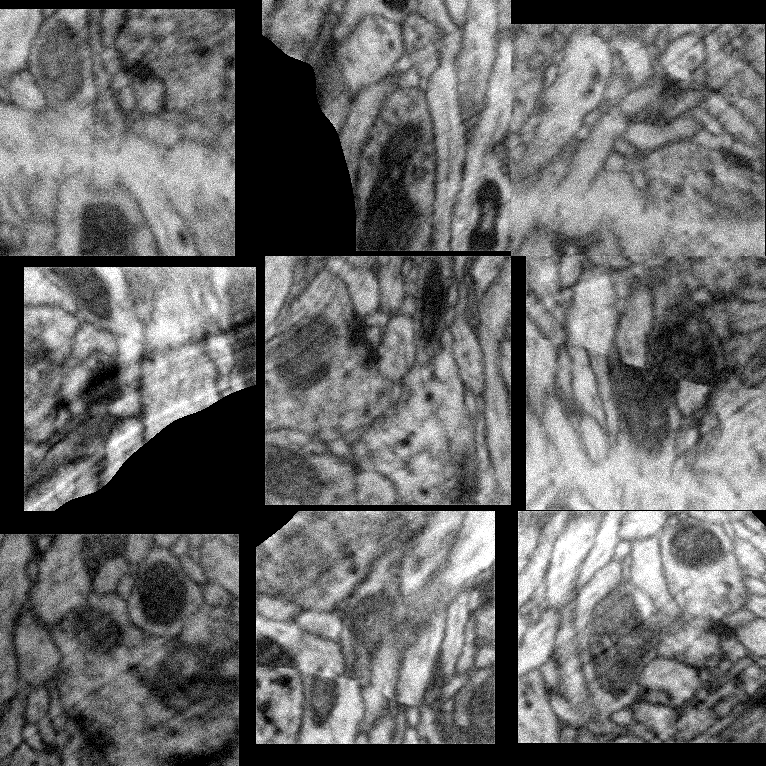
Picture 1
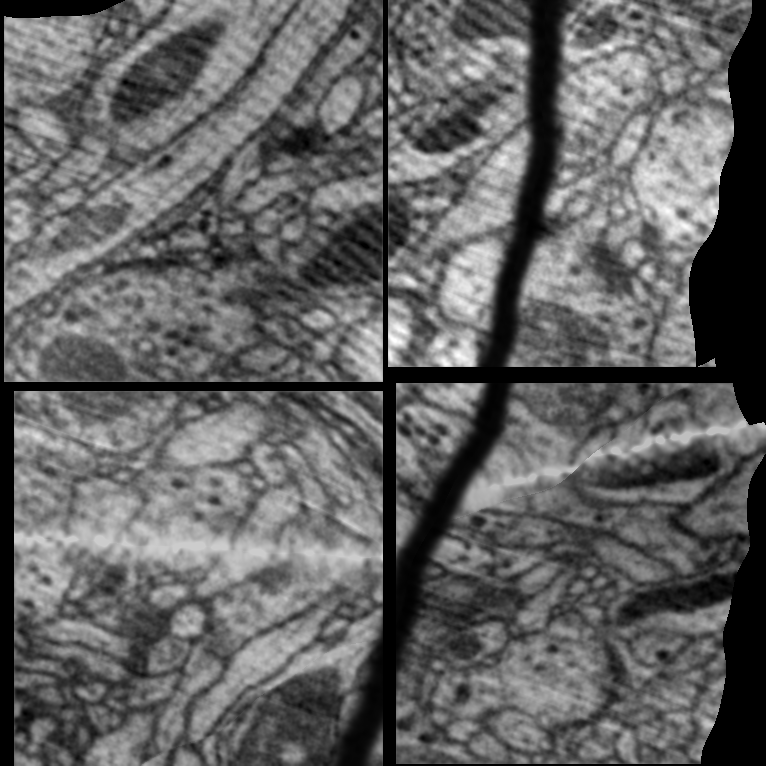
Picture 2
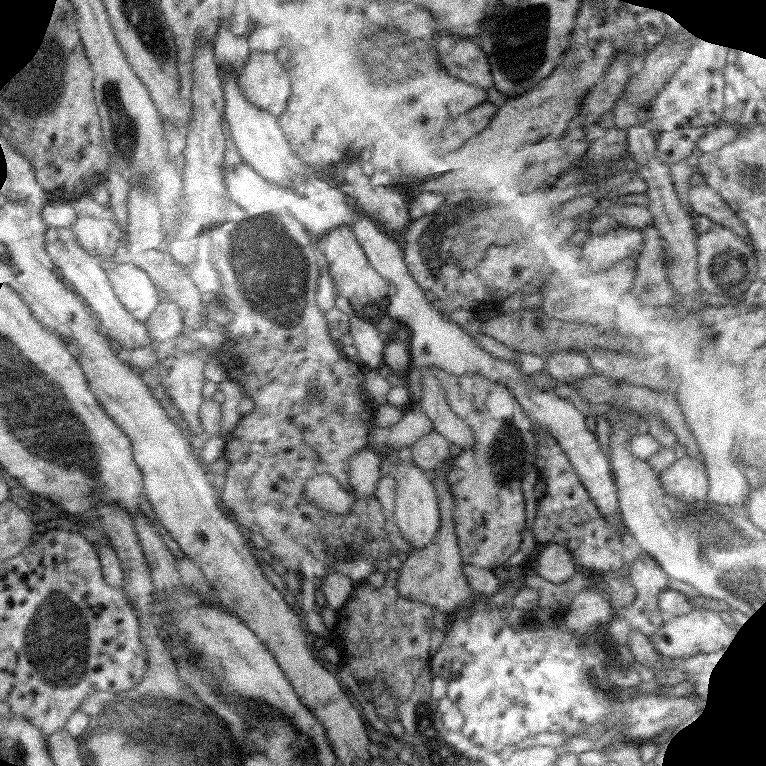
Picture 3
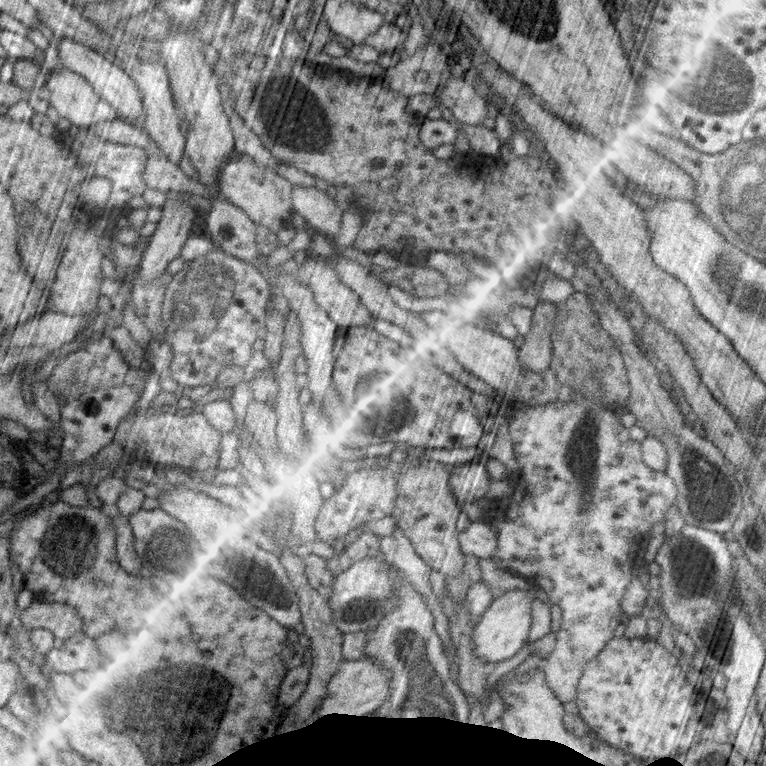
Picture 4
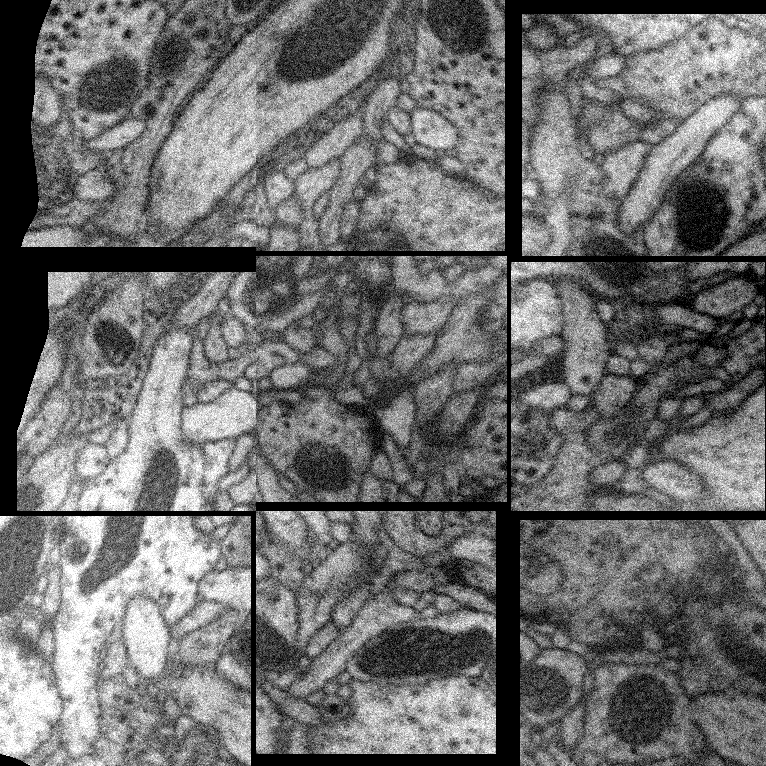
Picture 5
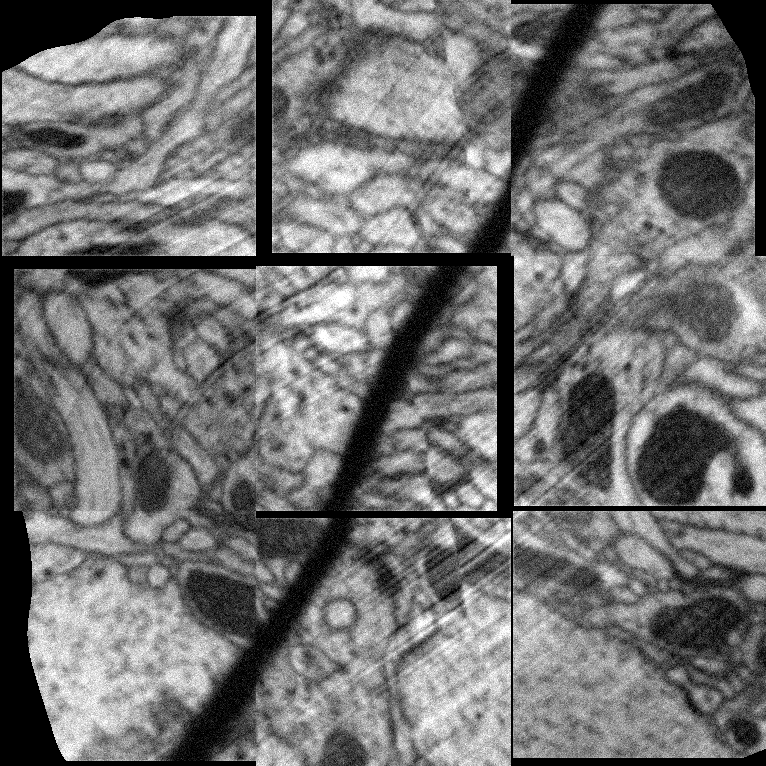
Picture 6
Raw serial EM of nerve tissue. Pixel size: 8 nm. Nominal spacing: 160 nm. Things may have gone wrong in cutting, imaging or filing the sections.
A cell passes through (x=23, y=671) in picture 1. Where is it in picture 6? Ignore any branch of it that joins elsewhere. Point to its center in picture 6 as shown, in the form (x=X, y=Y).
(x=634, y=551)

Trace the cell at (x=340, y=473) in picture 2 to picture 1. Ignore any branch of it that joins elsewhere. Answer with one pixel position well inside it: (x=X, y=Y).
(x=733, y=120)

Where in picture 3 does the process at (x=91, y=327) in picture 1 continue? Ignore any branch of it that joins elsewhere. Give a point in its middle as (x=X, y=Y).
(x=463, y=59)

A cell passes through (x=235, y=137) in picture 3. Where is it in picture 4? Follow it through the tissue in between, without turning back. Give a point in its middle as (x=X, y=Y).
(x=105, y=79)

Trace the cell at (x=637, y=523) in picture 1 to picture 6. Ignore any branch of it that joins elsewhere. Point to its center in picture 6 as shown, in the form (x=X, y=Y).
(x=67, y=323)

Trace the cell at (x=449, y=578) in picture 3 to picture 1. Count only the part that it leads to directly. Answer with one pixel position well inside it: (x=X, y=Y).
(x=396, y=346)

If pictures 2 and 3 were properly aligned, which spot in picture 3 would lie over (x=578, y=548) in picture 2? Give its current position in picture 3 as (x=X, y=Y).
(x=628, y=138)

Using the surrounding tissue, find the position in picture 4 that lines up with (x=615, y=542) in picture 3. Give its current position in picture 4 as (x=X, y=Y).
(x=423, y=546)

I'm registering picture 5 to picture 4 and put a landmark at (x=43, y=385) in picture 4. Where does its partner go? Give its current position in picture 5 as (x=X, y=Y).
(x=711, y=544)

